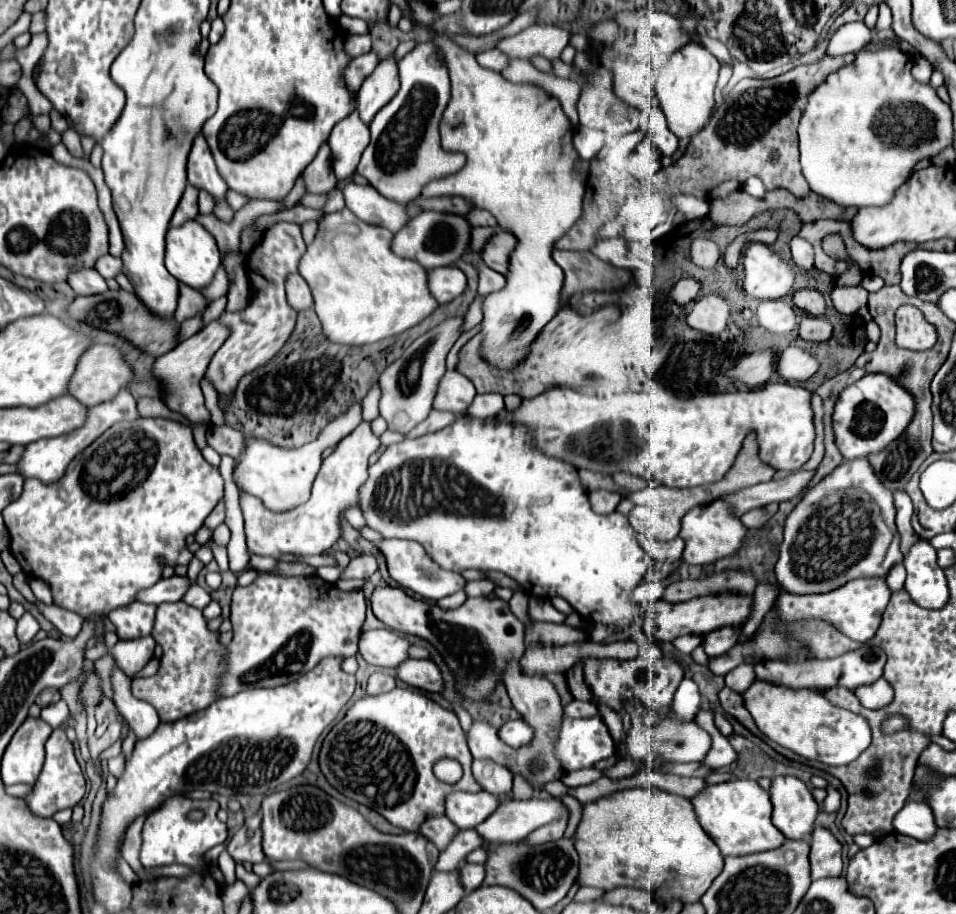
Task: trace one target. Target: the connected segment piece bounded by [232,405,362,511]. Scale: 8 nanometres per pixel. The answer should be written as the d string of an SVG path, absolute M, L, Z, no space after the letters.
M354 405L346 411L346 415L334 419L334 423L326 425L322 435L314 443L306 443L300 449L284 449L278 445L272 445L264 439L246 439L244 451L234 459L234 483L240 491L254 495L262 499L262 503L274 511L286 511L290 507L296 507L298 503L304 503L310 495L310 487L314 477L318 475L320 463L322 463L322 451L330 445L340 443L346 435L350 435L360 423L362 423L362 407Z

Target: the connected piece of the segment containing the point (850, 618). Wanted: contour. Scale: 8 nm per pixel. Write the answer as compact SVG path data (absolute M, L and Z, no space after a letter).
M854 579L854 583L846 583L846 587L826 595L792 595L784 591L776 599L774 609L786 625L802 619L822 619L854 641L870 641L882 623L882 613L890 601L890 595L892 593L884 579Z

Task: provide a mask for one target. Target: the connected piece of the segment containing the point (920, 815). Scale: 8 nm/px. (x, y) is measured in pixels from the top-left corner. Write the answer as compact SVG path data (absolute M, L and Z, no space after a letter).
M908 801L892 819L894 831L902 835L910 835L914 839L930 839L936 831L934 815L926 803Z

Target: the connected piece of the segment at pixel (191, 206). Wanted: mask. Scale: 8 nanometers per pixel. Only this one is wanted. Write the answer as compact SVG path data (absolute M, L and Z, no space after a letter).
M188 185L182 199L180 199L180 203L178 203L178 207L176 207L176 211L174 211L170 227L180 227L186 221L194 219L196 215L198 215L198 189Z

